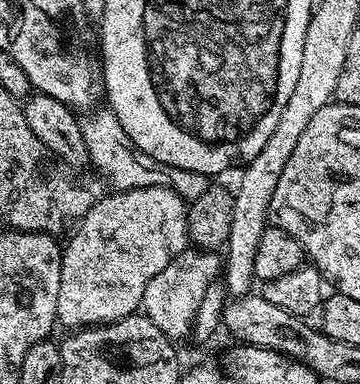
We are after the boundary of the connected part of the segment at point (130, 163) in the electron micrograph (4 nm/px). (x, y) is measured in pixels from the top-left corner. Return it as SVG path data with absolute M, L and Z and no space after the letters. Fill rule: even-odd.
M108 108L102 110L91 109L81 119L82 131L84 132L84 144L88 148L90 157L89 165L95 166L108 181L111 182L115 191L135 190L136 188L168 188L176 192L183 202L189 204L194 202L198 196L204 194L211 185L211 179L200 172L192 172L188 168L176 168L148 156L124 132L120 120ZM90 114L90 115L89 115Z

